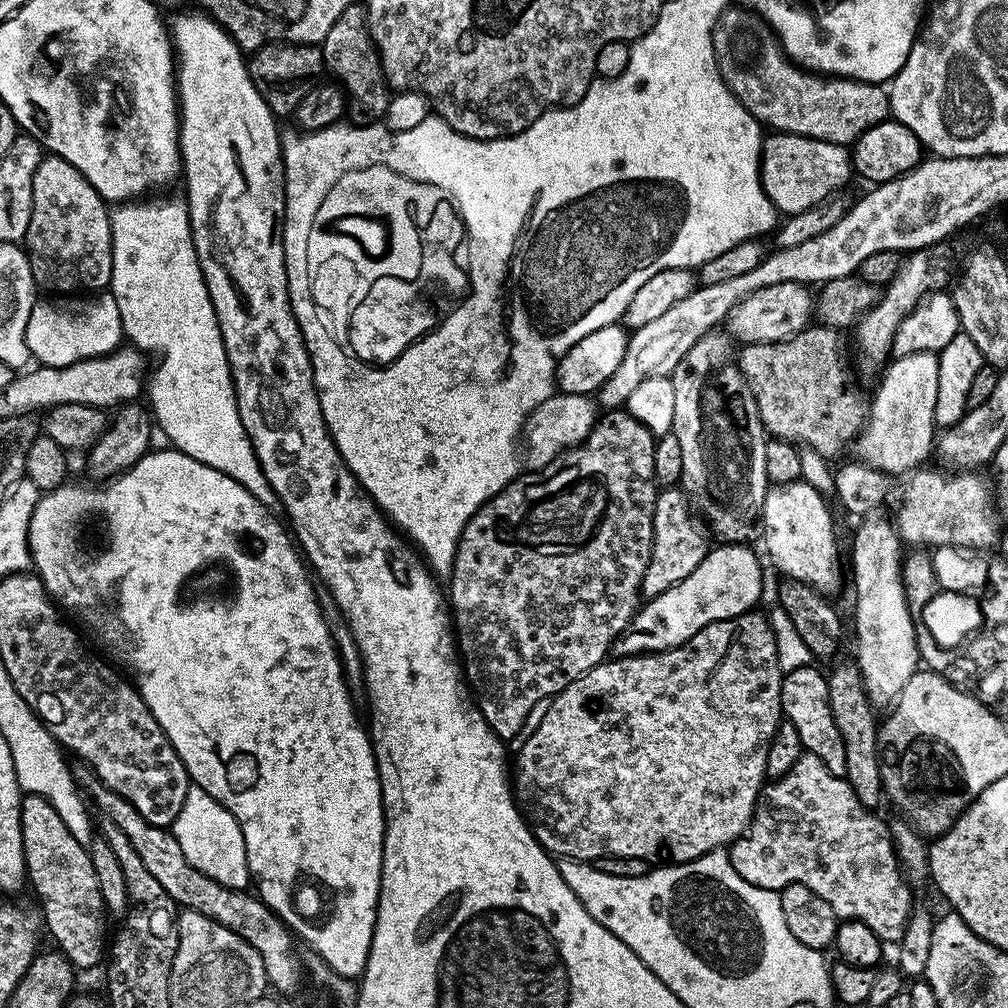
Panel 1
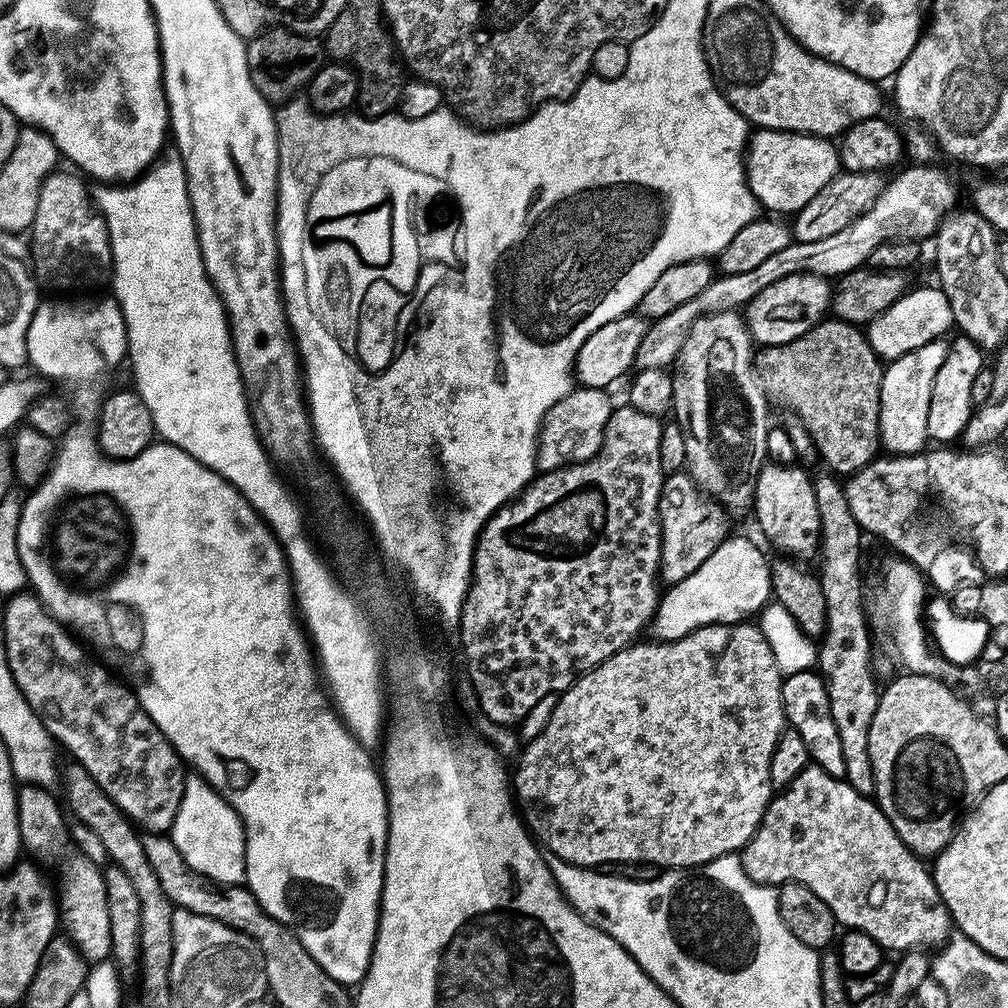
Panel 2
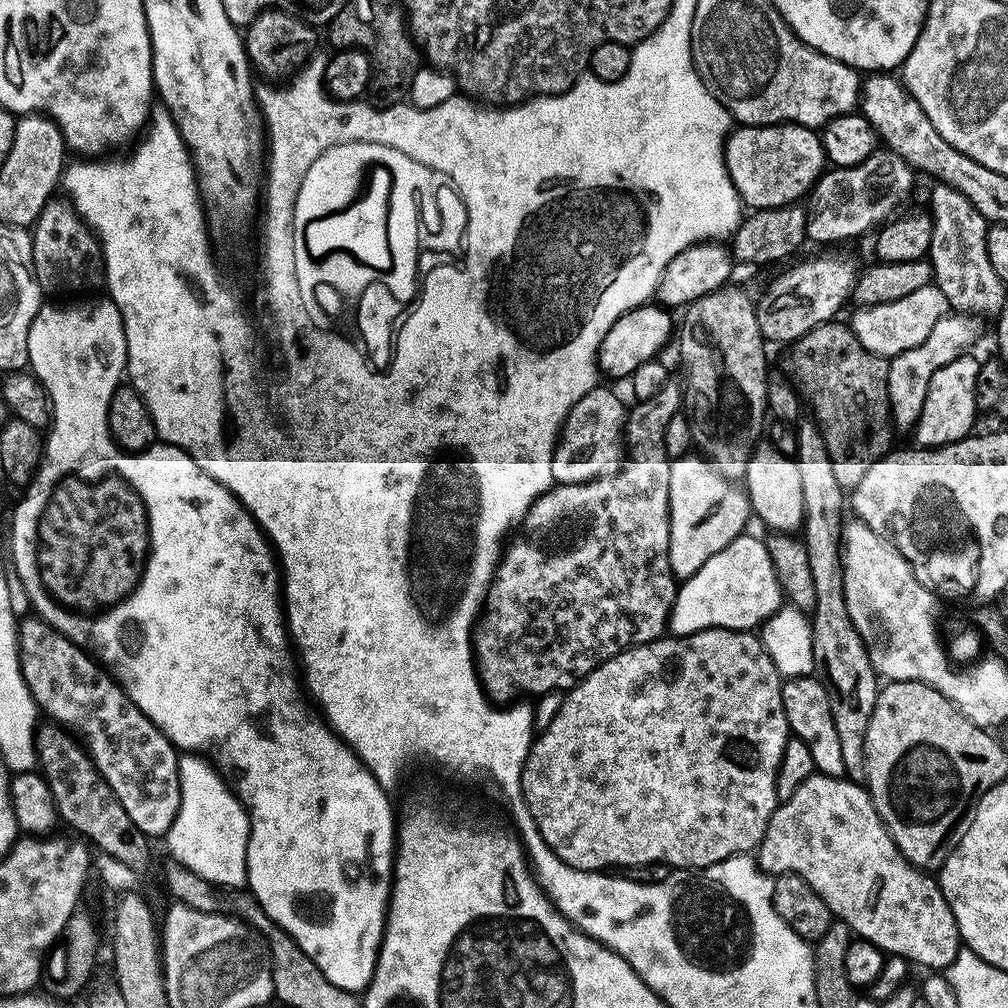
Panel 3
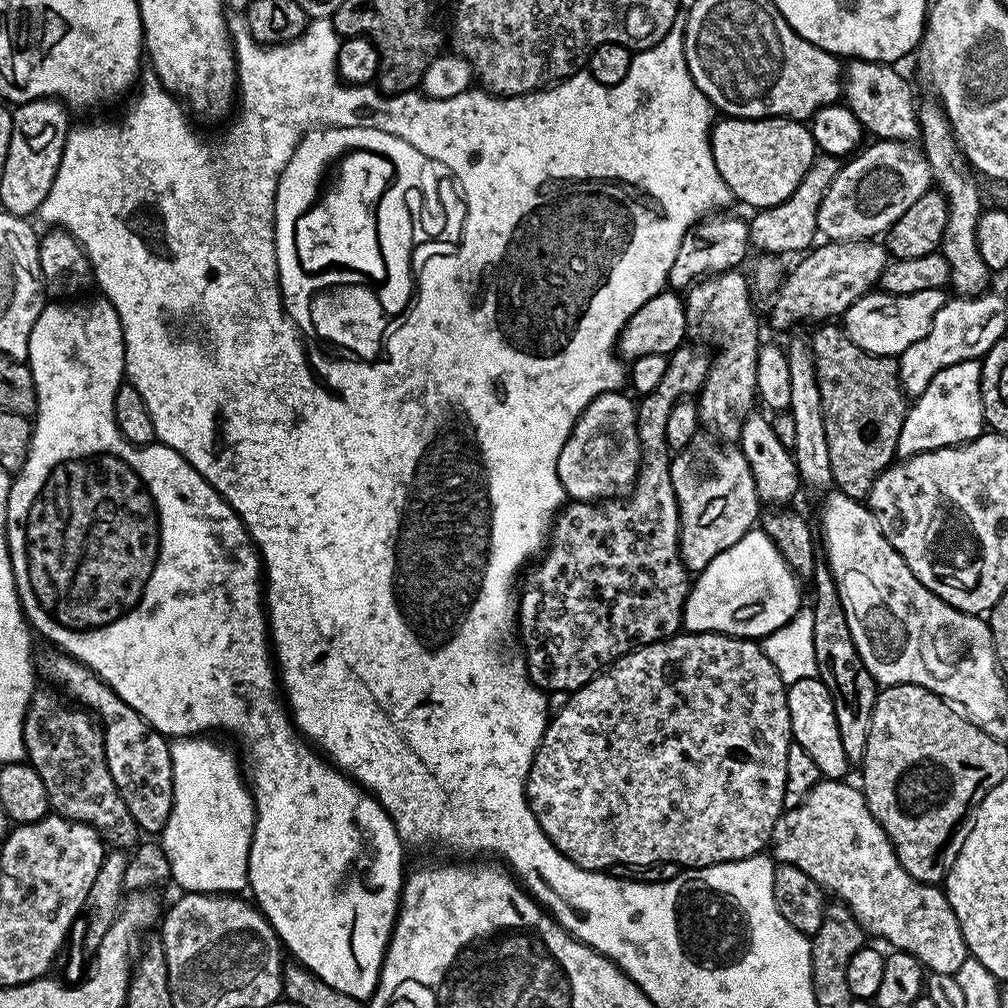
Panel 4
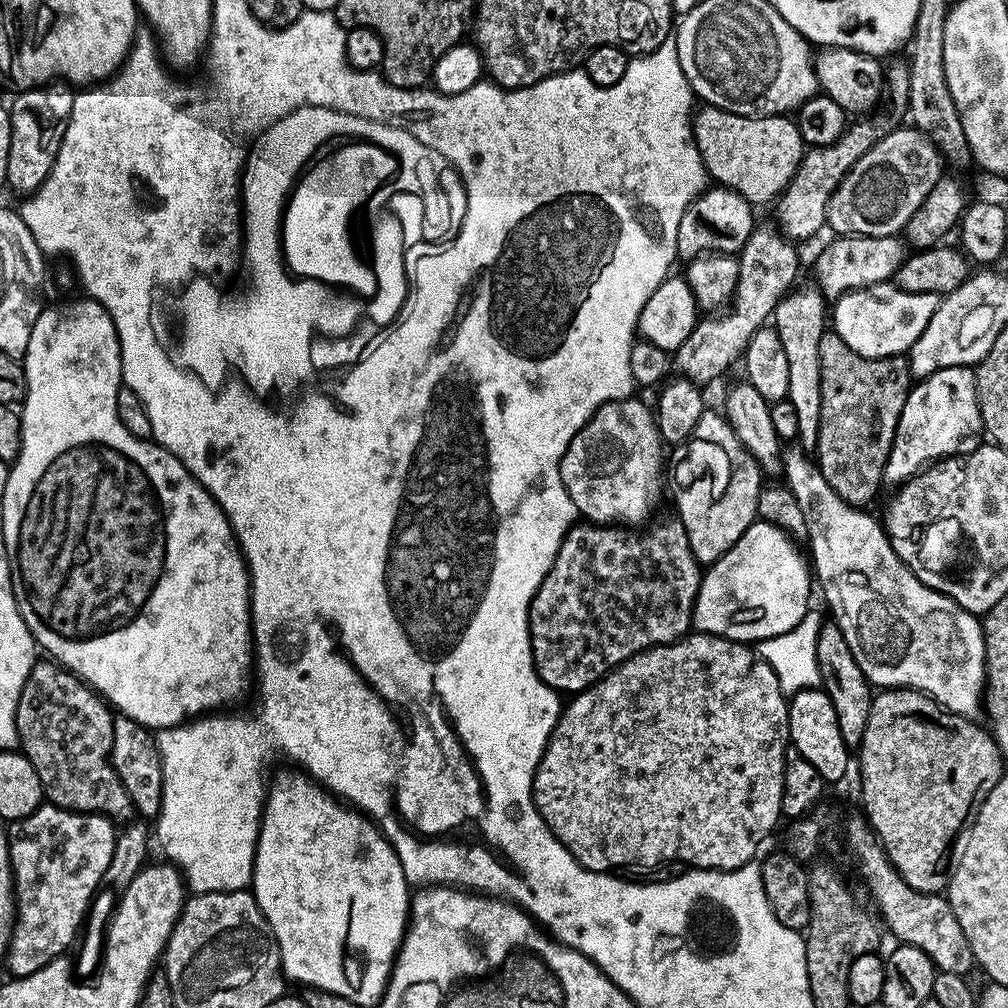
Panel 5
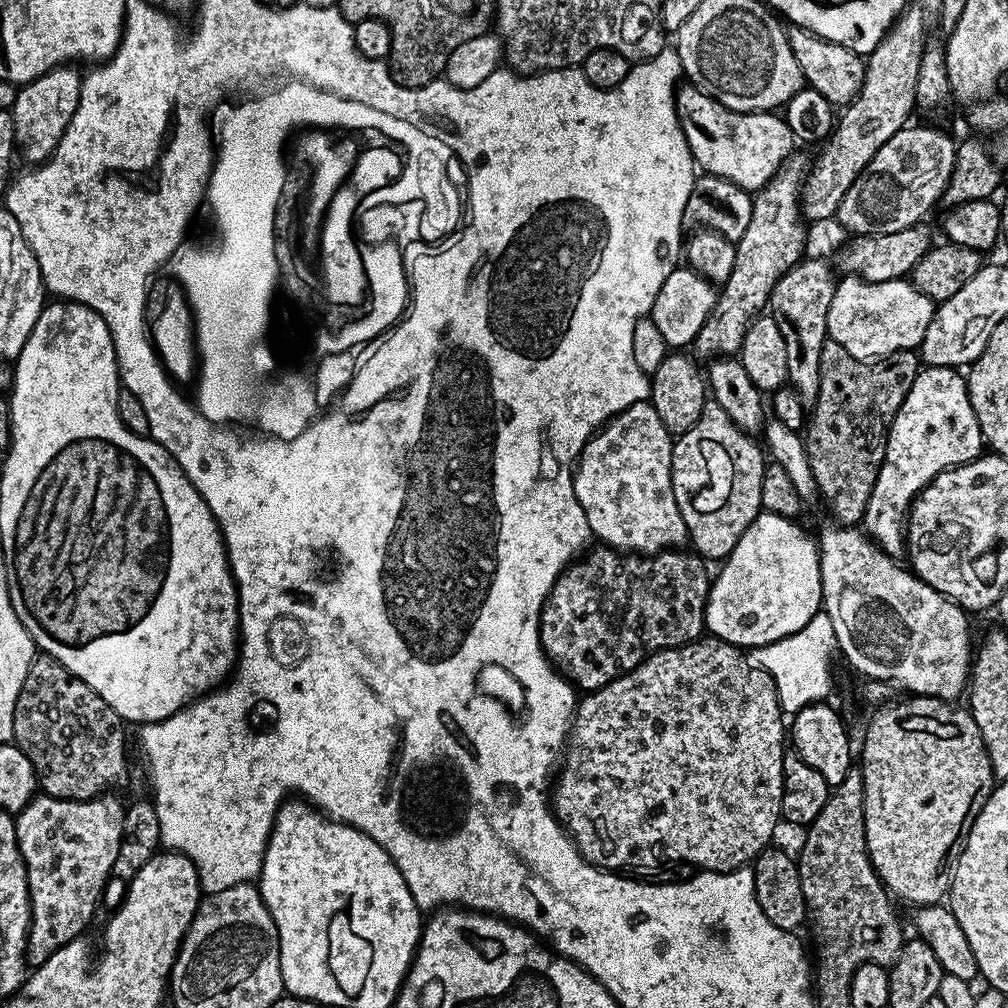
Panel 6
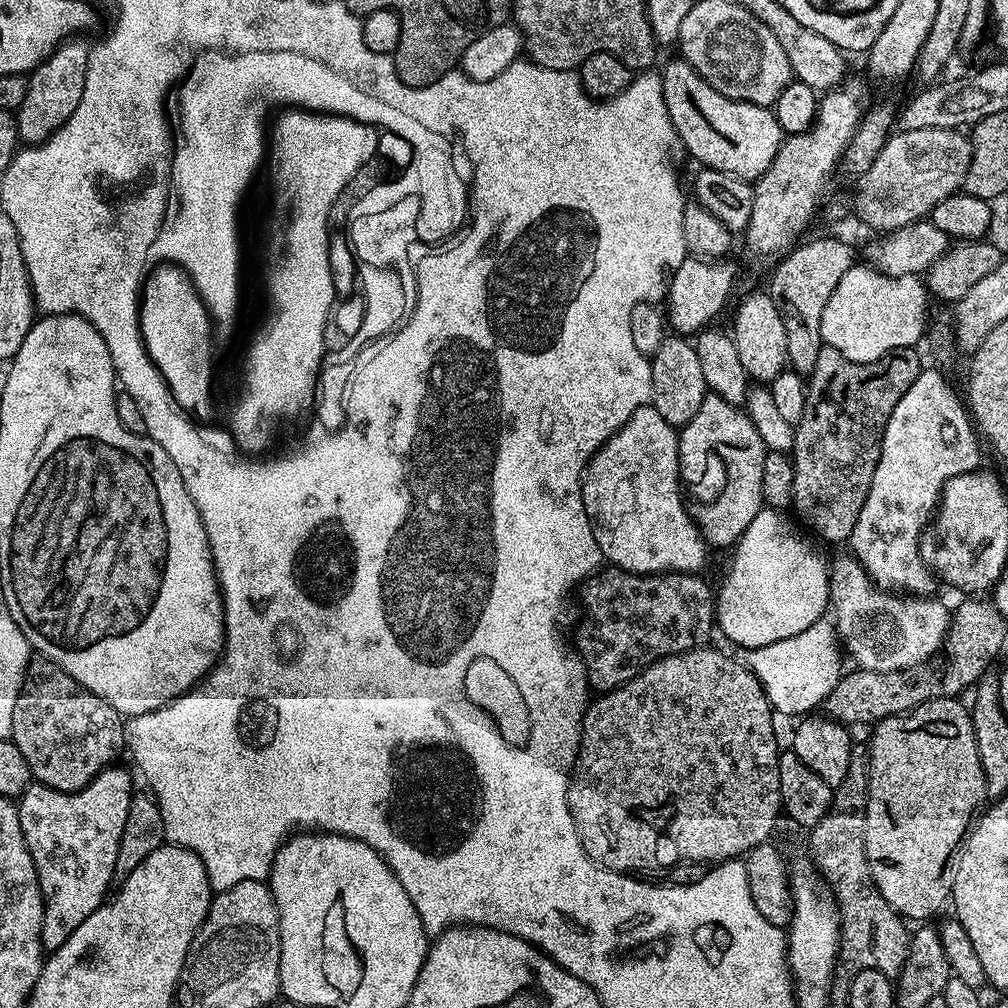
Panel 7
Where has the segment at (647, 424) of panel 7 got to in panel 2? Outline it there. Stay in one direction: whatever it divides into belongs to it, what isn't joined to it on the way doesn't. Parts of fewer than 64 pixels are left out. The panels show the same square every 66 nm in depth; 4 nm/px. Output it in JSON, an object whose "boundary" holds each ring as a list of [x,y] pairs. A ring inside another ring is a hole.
{"boundary":[[[576,386],[544,415],[540,443],[536,449],[536,464],[541,473],[553,472],[566,464],[581,464],[600,453],[600,447],[604,445],[604,431],[614,407],[614,401],[608,395],[603,388]]]}

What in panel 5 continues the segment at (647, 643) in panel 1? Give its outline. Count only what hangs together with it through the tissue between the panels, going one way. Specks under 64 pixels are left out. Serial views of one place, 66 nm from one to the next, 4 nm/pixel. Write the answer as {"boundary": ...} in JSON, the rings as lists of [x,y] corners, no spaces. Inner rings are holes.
{"boundary":[[[757,519],[753,524],[747,528],[742,534],[742,538],[738,538],[738,542],[734,542],[734,546],[730,550],[726,550],[726,554],[722,554],[722,558],[718,558],[712,564],[707,565],[706,571],[700,577],[700,589],[698,590],[698,598],[694,606],[694,614],[692,615],[692,622],[695,631],[709,632],[712,636],[724,636],[728,640],[739,640],[741,642],[759,642],[762,640],[769,640],[778,634],[786,634],[790,630],[794,630],[794,626],[798,626],[798,622],[802,622],[802,618],[810,610],[808,604],[808,595],[811,594],[812,588],[814,592],[814,580],[810,575],[810,564],[804,556],[796,548],[791,536],[787,536],[782,530],[778,530],[778,526],[767,524],[765,520]]]}

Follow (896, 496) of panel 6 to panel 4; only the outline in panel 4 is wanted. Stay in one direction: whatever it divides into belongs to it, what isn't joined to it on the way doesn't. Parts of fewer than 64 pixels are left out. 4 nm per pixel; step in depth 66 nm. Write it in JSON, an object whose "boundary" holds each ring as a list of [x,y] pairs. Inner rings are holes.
{"boundary":[[[963,360],[938,370],[938,374],[930,378],[930,386],[926,386],[926,390],[922,390],[922,394],[907,405],[902,434],[898,434],[897,457],[907,458],[939,448],[954,448],[957,444],[968,444],[984,435],[986,425],[980,366],[980,360]]]}

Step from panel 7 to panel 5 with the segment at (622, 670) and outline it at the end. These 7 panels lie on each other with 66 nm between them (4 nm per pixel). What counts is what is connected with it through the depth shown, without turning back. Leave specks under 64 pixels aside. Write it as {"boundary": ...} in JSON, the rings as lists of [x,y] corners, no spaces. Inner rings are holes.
{"boundary":[[[672,518],[669,524],[647,528],[633,530],[628,526],[577,522],[565,534],[554,566],[546,574],[542,586],[538,586],[528,611],[528,632],[532,636],[536,672],[542,682],[557,692],[582,692],[634,654],[658,644],[675,644],[681,636],[689,635],[702,566],[690,550],[680,519]]]}

